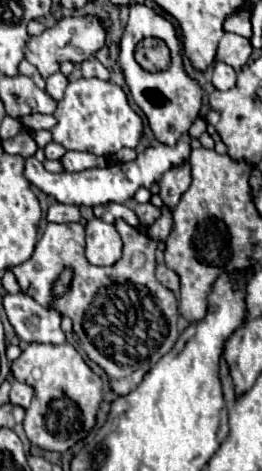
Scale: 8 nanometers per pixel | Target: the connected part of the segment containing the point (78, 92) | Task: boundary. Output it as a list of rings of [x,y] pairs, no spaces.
[[[80,78],[76,82],[70,82],[64,100],[58,102],[54,118],[58,120],[58,124],[54,126],[54,130],[50,130],[52,138],[66,150],[112,156],[124,146],[136,148],[142,138],[142,118],[130,108],[122,88],[98,78]]]

